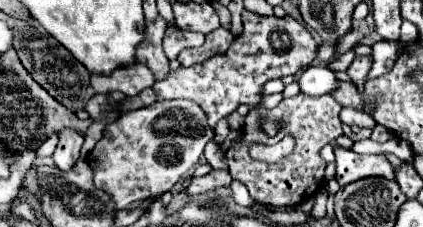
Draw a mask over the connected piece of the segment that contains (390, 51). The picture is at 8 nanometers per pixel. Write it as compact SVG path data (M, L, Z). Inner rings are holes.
M390 40L376 42L372 46L372 52L374 52L374 56L372 56L372 62L374 62L372 72L366 76L366 80L378 78L378 76L390 72L394 62L396 62L396 58L398 58L398 54L400 54L400 50L402 50L400 42L390 42Z

